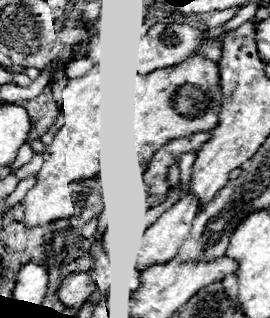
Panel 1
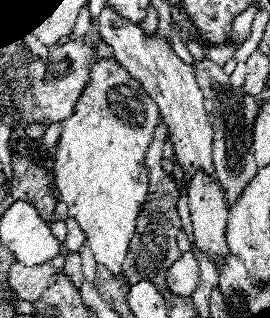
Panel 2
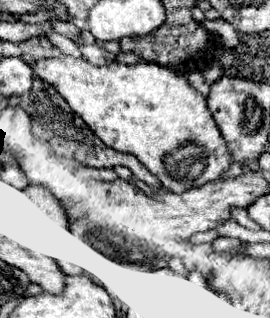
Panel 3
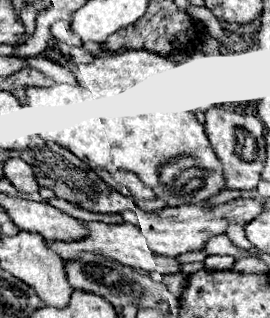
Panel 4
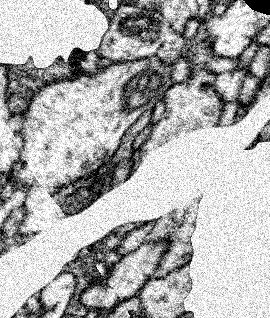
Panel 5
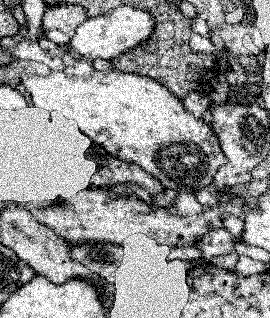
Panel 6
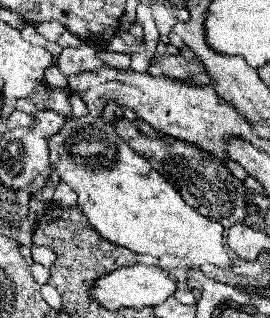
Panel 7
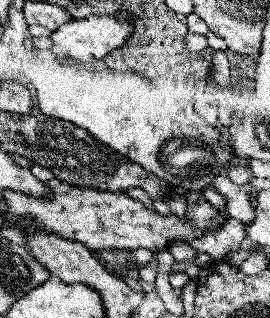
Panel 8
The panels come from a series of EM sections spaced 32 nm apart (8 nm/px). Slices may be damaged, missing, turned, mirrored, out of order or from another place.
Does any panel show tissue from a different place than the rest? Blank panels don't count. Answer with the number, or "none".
none

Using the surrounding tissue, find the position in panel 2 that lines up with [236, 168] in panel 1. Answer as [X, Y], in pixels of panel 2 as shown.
[206, 116]

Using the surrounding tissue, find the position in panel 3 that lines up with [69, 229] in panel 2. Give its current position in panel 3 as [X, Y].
[108, 55]

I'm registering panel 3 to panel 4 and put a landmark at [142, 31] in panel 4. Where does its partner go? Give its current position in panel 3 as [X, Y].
[156, 44]

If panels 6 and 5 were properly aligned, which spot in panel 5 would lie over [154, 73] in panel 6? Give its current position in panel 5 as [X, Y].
[39, 80]

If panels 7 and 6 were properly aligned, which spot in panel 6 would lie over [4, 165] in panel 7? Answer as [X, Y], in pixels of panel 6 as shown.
[261, 124]

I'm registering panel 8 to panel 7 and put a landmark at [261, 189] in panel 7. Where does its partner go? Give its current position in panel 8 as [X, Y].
[14, 157]

